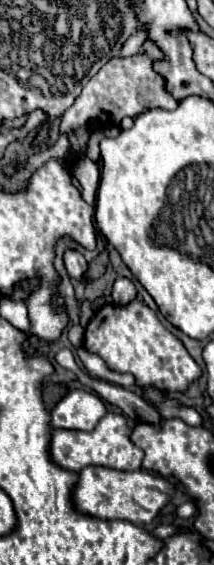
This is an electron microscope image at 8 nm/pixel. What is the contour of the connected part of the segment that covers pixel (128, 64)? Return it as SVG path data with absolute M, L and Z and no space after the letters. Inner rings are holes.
M146 42L142 46L142 50L144 50L142 54L136 54L130 58L112 58L108 64L104 64L100 68L100 72L88 80L88 84L82 88L82 92L74 100L74 104L64 112L60 132L66 134L72 128L98 120L100 114L102 114L102 120L120 124L120 120L124 116L134 118L152 108L174 110L178 106L178 102L170 96L170 92L166 92L166 88L162 84L162 76L158 76L154 72L154 68L150 68L150 60L154 60L154 56L158 56L158 52L154 52L154 48L150 48L150 56L146 56Z

